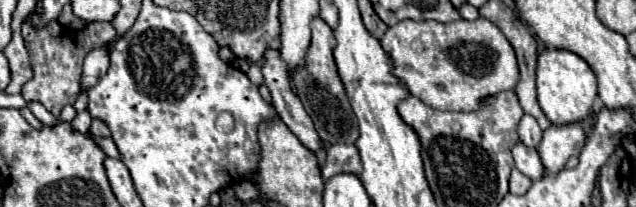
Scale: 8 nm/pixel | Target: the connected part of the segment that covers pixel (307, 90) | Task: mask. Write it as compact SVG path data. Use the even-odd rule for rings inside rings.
M320 16L312 20L310 28L312 28L312 42L306 50L306 58L304 58L306 62L304 66L294 68L294 74L292 74L296 94L302 100L324 144L354 144L358 138L358 120L350 108L350 100L346 96L346 90L342 86L342 80L334 64L332 50L336 40L334 40L332 28Z

